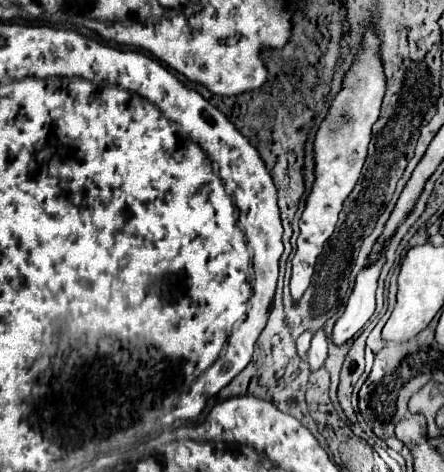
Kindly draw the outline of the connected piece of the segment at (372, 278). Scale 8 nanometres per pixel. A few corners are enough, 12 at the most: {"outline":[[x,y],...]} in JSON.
{"outline":[[381,256],[357,274],[333,342],[345,344],[375,312]]}

